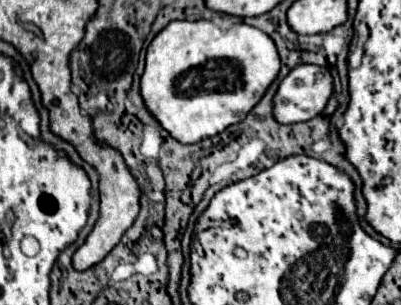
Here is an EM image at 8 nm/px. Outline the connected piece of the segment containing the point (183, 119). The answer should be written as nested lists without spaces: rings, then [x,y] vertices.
[[[172,21],[150,43],[140,91],[158,123],[180,143],[198,143],[240,123],[280,71],[280,55],[264,31],[238,23],[222,31],[212,21]]]

